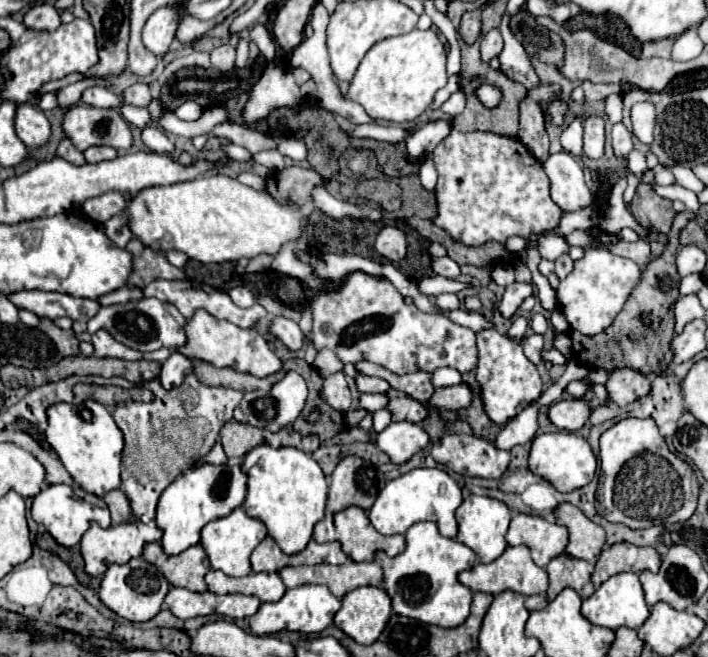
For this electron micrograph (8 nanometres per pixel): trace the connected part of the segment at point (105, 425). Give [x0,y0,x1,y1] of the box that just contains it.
[47,401,123,497]

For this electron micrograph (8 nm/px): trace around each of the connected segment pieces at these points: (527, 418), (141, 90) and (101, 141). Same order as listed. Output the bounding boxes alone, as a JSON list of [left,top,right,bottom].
[[493,403,537,451],[123,83,153,107],[61,103,133,151]]

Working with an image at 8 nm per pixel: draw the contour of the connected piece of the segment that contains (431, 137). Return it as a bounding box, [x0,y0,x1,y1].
[405,121,451,161]

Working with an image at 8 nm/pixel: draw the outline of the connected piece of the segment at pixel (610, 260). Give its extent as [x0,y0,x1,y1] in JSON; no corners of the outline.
[557,249,641,335]

